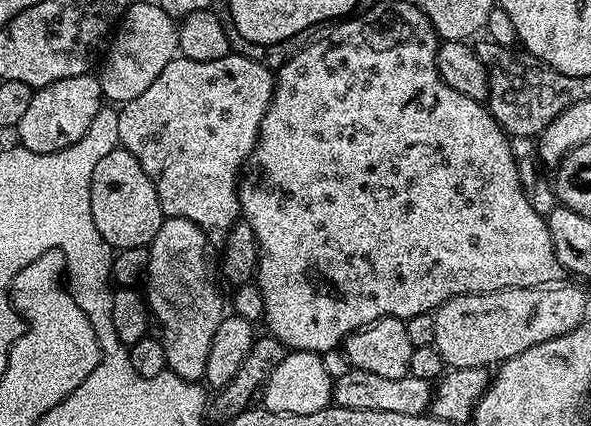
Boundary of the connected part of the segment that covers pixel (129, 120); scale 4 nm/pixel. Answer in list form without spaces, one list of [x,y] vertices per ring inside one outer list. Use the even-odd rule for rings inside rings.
[[[232,53],[213,61],[176,57],[157,73],[157,81],[153,81],[141,97],[133,97],[133,101],[118,108],[119,147],[133,153],[133,157],[141,161],[141,169],[149,173],[164,216],[195,222],[211,241],[226,239],[241,215],[241,172],[259,139],[261,121],[275,92],[275,81],[273,71],[251,55]]]

